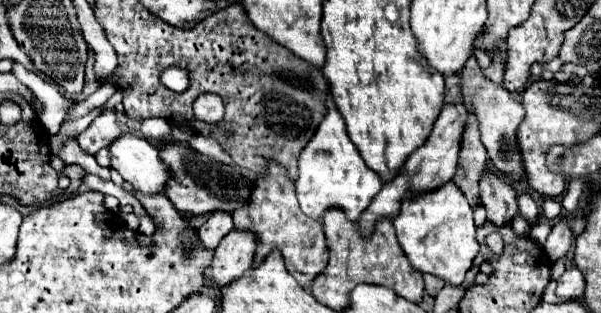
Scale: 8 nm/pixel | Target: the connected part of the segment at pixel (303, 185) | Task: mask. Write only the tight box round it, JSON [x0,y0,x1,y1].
[295,93,383,221]

